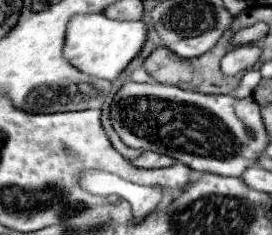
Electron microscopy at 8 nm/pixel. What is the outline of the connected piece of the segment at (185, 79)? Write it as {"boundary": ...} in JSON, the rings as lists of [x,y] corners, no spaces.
{"boundary":[[[227,31],[211,51],[207,51],[201,57],[193,57],[193,59],[179,59],[173,51],[169,51],[165,47],[159,47],[147,57],[145,69],[155,81],[165,83],[165,85],[175,85],[175,87],[181,87],[181,89],[187,89],[187,91],[197,91],[197,93],[233,93],[233,89],[239,85],[239,75],[227,77],[219,69],[221,57],[231,49],[231,43],[229,43],[231,35],[233,33]]]}

